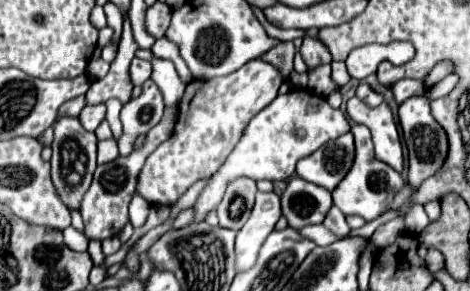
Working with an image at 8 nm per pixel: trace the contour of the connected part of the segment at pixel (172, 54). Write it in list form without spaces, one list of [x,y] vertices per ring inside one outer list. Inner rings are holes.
[[[160,37],[160,39],[156,39],[156,43],[154,43],[154,47],[150,49],[156,57],[160,57],[160,59],[170,59],[174,65],[176,65],[176,71],[178,71],[178,75],[182,77],[182,81],[190,81],[190,69],[186,67],[186,63],[184,63],[184,59],[180,57],[180,51],[178,51],[178,45],[176,43],[172,43],[168,37]]]

